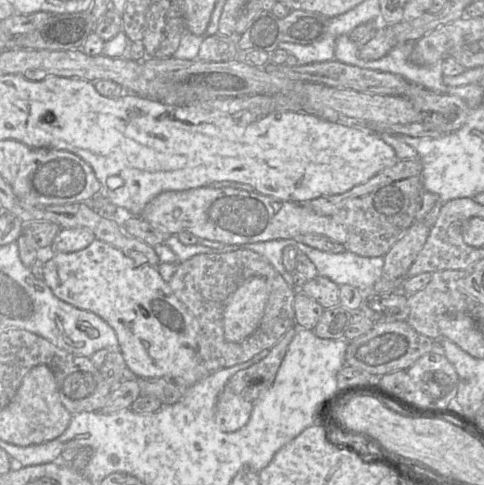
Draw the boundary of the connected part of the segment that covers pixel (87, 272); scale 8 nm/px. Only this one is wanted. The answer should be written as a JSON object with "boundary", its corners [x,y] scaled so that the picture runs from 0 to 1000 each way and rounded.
{"boundary":[[[196,493],[182,509],[147,522],[114,522],[91,542],[91,581],[128,621],[186,641],[217,660],[238,682],[246,722],[267,765],[283,779],[345,779],[393,798],[434,767],[409,726],[409,666],[382,629],[362,610],[324,551],[285,546],[246,513]]]}

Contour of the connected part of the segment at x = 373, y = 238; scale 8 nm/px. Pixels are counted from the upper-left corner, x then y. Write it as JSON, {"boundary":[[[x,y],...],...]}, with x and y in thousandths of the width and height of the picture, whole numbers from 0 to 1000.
{"boundary":[[[864,326],[822,330],[816,340],[709,400],[612,419],[705,462],[717,480],[715,515],[750,530],[793,528],[857,456],[872,381],[870,357],[872,338]]]}

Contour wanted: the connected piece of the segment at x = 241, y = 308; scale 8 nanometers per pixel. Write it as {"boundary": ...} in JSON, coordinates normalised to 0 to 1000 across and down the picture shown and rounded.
{"boundary":[[[521,571],[496,588],[463,639],[463,693],[473,705],[500,705],[533,674],[556,600],[548,571]]]}

